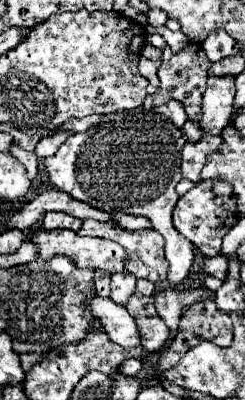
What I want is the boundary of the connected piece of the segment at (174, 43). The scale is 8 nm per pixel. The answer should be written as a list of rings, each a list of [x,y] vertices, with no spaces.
[[[147,26],[145,30],[147,30],[149,34],[161,34],[161,36],[165,38],[167,46],[169,46],[173,52],[181,52],[181,50],[191,42],[183,32],[171,32],[171,30],[169,30],[169,28],[165,28],[165,26],[161,26],[161,28]]]

